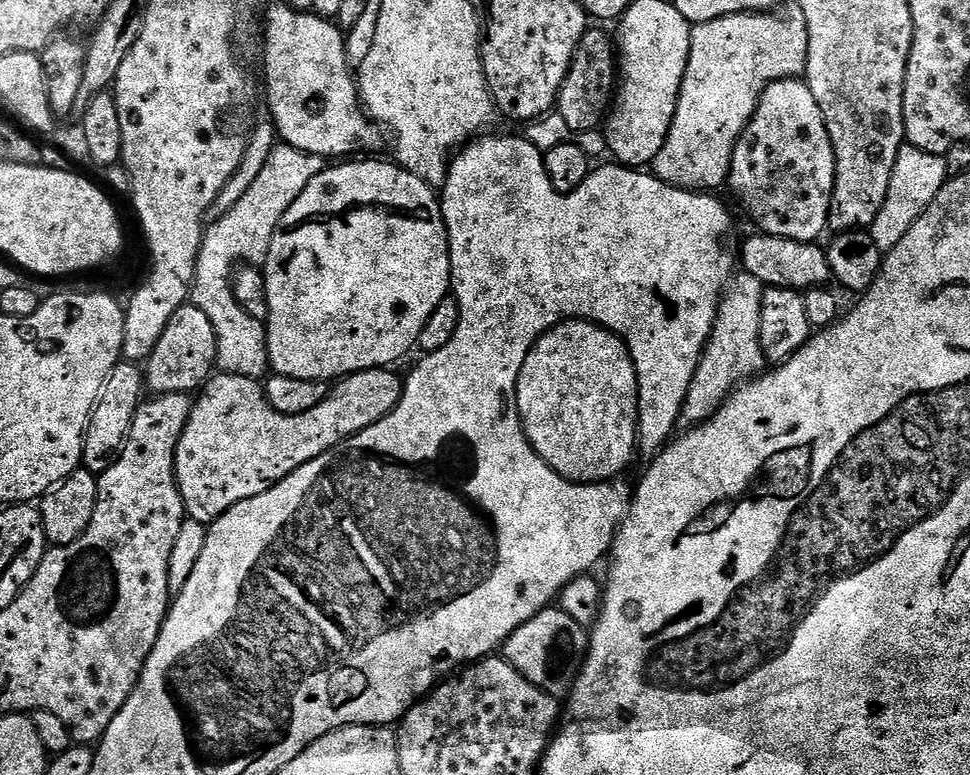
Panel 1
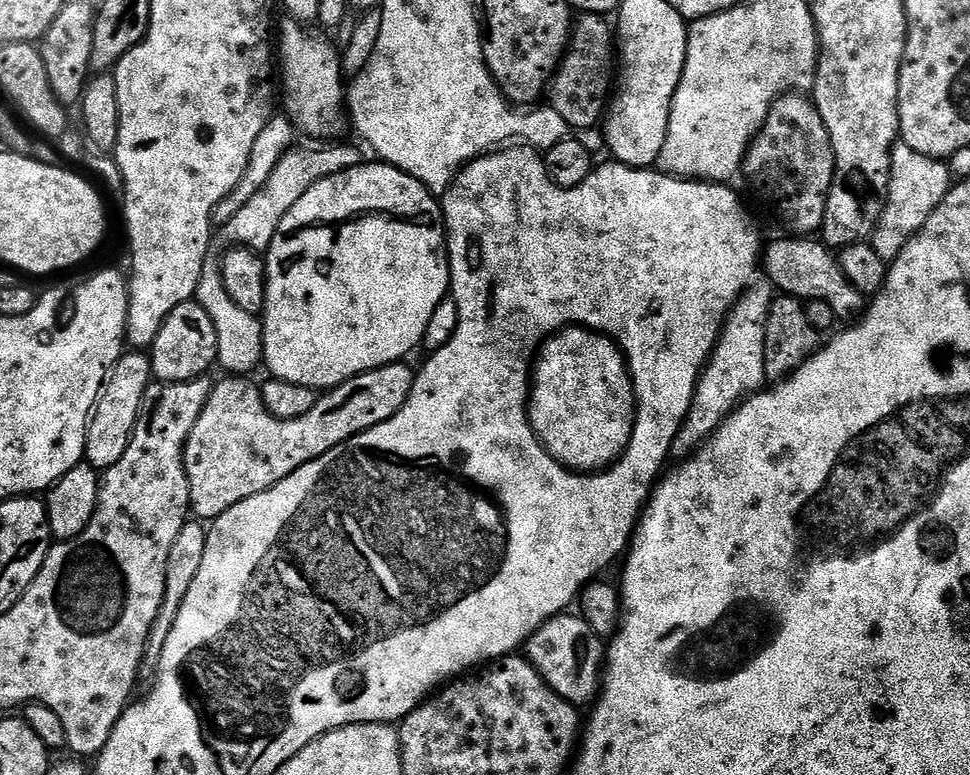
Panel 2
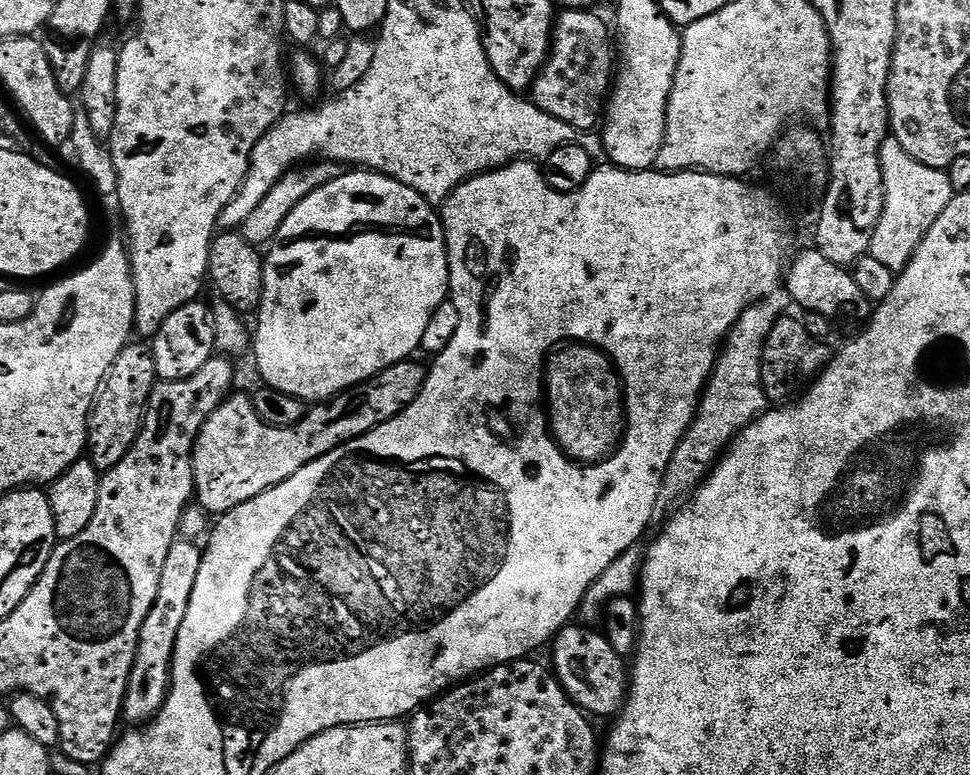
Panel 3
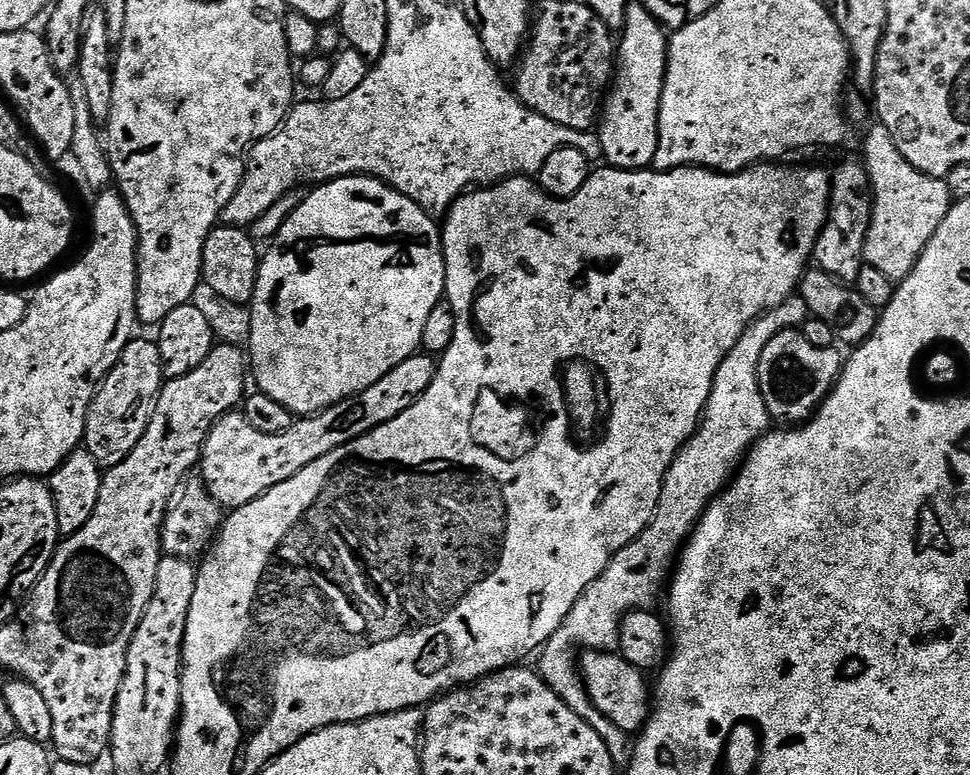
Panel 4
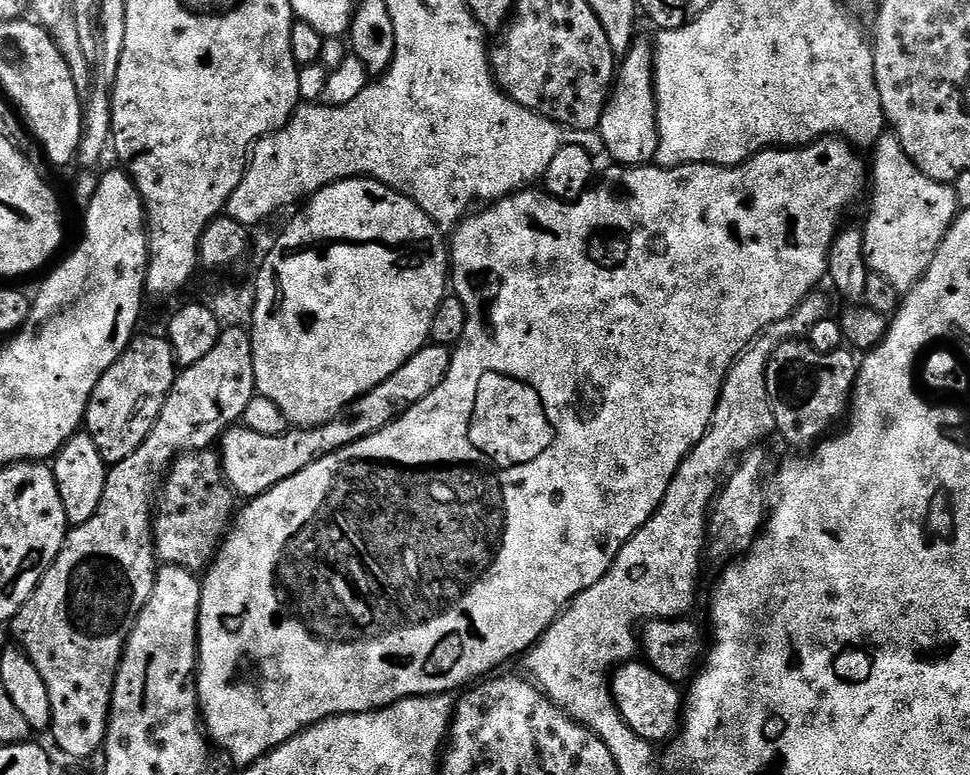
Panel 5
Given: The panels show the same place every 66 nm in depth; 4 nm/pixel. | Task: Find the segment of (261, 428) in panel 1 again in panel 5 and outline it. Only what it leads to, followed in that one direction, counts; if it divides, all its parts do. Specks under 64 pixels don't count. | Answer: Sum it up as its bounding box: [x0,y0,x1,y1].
[218,343,452,498]

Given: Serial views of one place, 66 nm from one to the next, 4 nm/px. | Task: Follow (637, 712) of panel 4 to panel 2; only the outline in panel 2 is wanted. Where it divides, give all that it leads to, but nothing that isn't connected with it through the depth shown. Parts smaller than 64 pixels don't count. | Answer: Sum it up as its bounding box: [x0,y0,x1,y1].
[526,614,606,705]

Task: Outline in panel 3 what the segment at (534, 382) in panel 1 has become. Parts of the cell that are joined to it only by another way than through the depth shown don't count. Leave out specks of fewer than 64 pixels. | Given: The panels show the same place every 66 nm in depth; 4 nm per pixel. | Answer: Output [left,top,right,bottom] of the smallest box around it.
[546,344,624,464]

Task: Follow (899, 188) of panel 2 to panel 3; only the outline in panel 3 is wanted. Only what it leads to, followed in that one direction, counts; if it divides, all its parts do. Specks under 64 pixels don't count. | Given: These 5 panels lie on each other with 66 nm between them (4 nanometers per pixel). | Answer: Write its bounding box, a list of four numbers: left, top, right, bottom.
[872,138,954,274]

